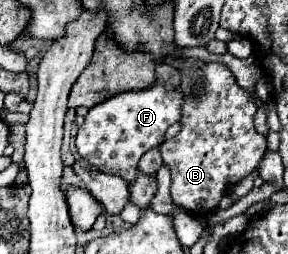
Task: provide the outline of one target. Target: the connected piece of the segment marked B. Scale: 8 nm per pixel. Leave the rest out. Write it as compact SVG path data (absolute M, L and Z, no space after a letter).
M192 60L190 66L182 68L180 88L184 92L182 130L176 138L164 142L160 152L172 172L172 202L184 210L206 214L218 206L232 184L256 170L258 160L266 152L266 138L254 128L254 100L236 84L226 66Z

